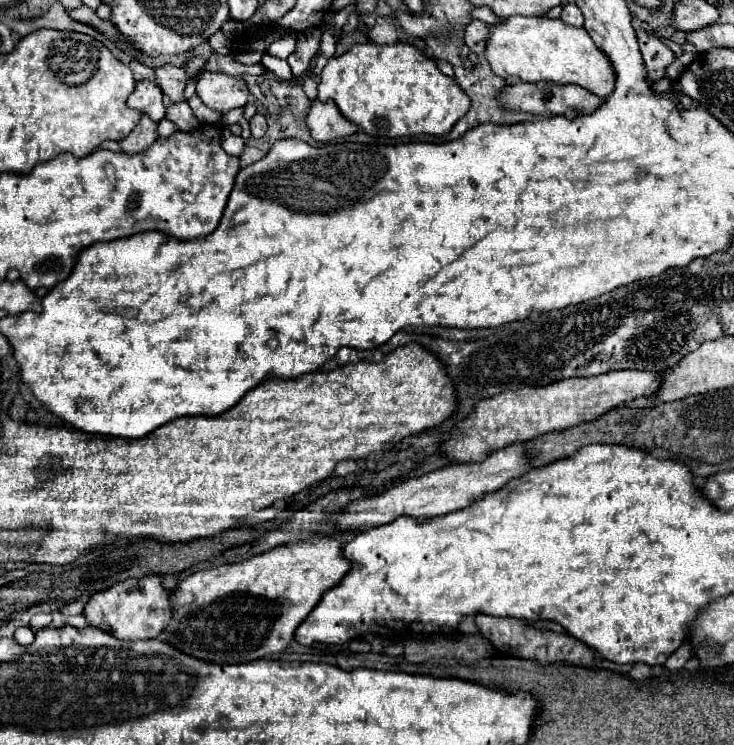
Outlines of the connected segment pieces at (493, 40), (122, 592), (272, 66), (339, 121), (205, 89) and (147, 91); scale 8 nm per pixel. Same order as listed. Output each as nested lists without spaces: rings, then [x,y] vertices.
[[[511,16],[487,28],[489,38],[485,58],[497,76],[505,80],[549,80],[557,84],[577,84],[601,98],[611,94],[613,68],[607,56],[593,44],[585,28],[571,28],[561,20],[525,16]]]
[[[147,574],[145,578],[127,578],[103,592],[93,594],[85,606],[85,616],[91,626],[109,630],[121,640],[157,638],[173,620],[173,592],[163,586],[161,574]]]
[[[264,53],[261,63],[282,80],[291,80],[293,76],[287,60],[278,59]]]
[[[319,98],[311,100],[305,122],[311,130],[311,136],[319,142],[345,138],[359,130],[349,120],[343,118],[343,114],[337,110],[337,104],[333,100],[327,100],[327,102],[321,102]]]
[[[205,72],[197,82],[197,96],[205,106],[221,114],[247,104],[249,90],[241,76],[225,76],[217,72]]]
[[[137,82],[133,94],[127,100],[129,108],[139,110],[141,114],[147,114],[153,118],[153,122],[161,122],[165,118],[165,106],[163,106],[163,92],[153,82]]]

